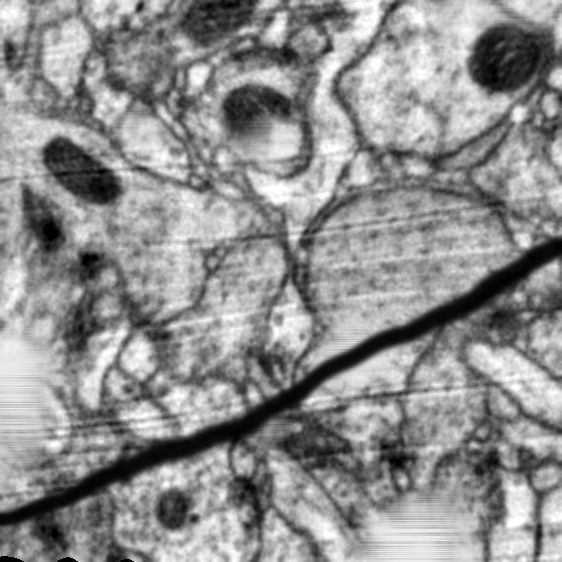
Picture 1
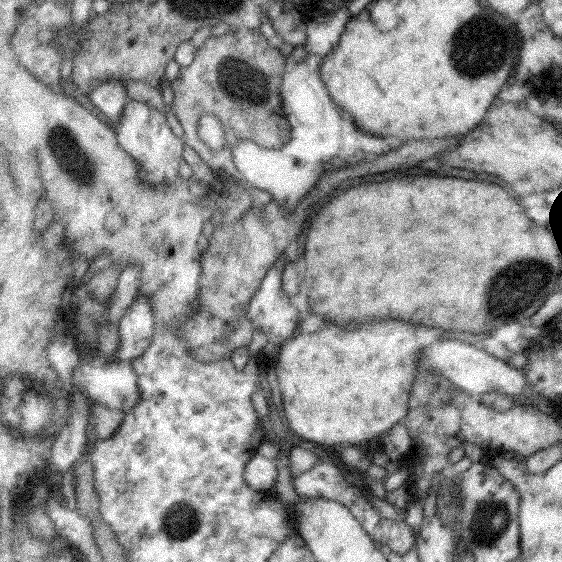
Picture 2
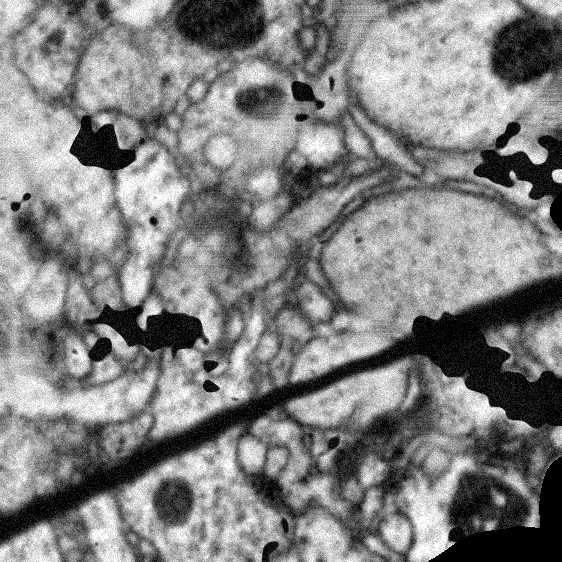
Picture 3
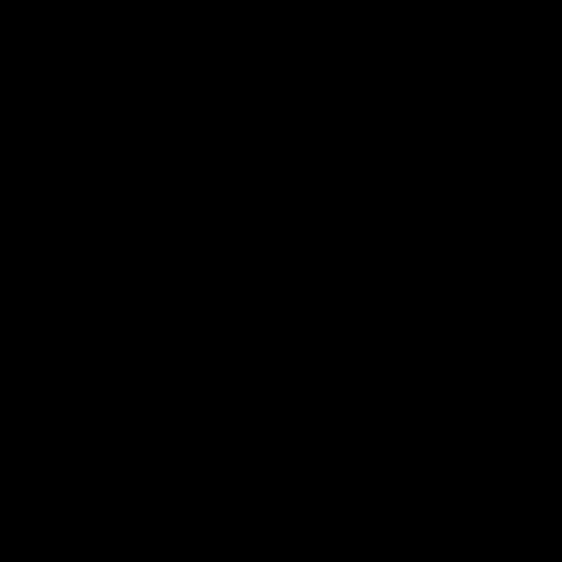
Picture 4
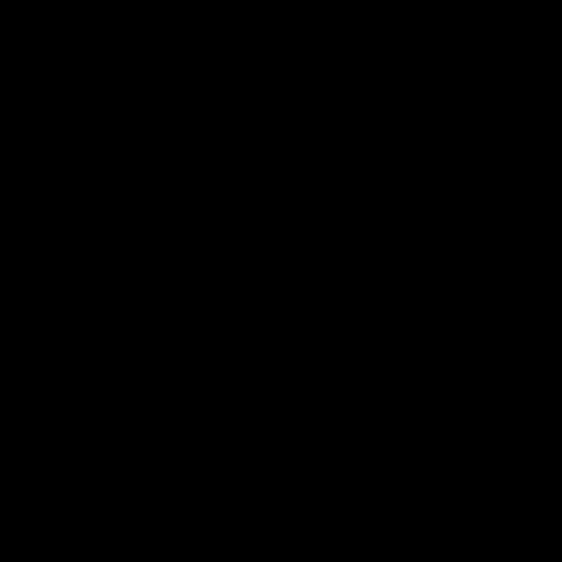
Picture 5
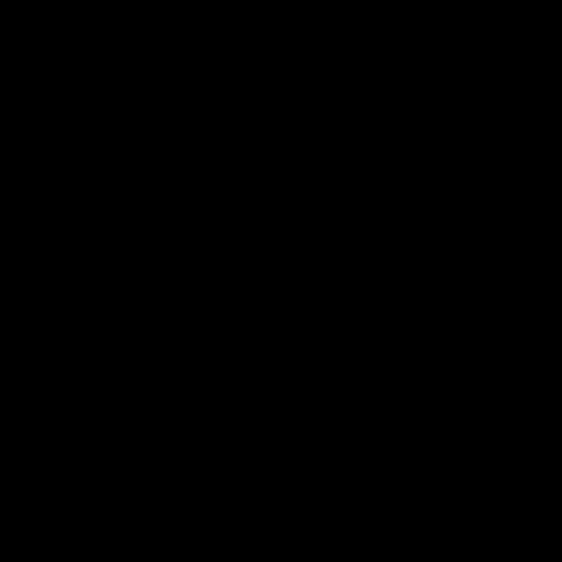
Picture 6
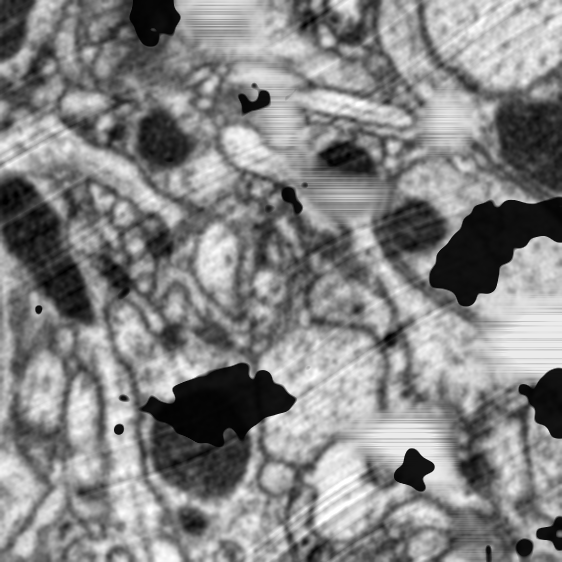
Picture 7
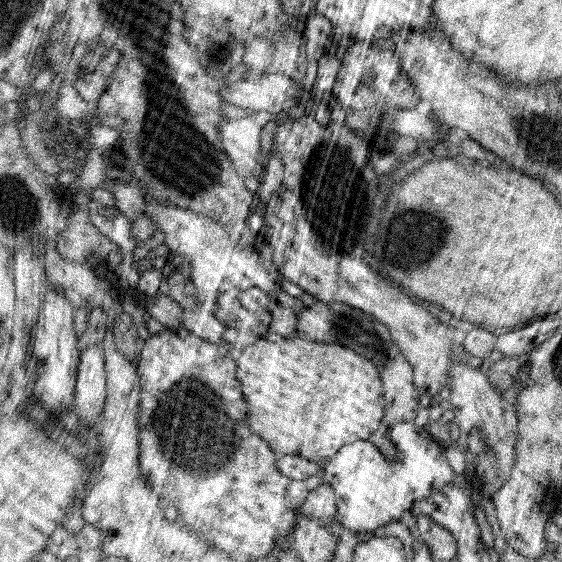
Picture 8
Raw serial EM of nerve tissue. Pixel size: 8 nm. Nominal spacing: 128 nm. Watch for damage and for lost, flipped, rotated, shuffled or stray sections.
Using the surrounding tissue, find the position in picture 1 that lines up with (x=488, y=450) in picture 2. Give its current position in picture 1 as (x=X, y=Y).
(x=493, y=446)

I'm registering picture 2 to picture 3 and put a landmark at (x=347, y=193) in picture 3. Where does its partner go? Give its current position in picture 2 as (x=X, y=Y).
(x=338, y=179)

